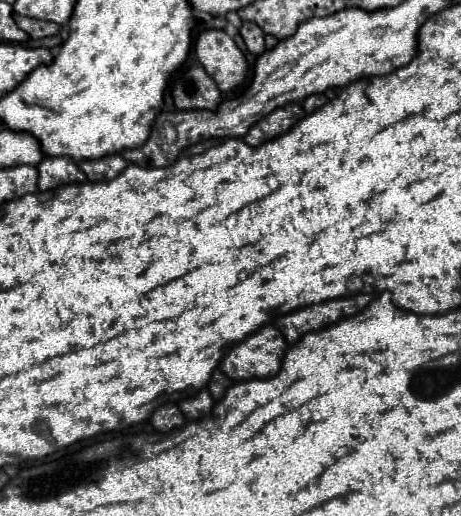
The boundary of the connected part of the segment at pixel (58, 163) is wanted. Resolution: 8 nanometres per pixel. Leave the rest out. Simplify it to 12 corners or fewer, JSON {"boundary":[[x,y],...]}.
{"boundary":[[47,156],[37,166],[39,190],[87,180],[69,156]]}

